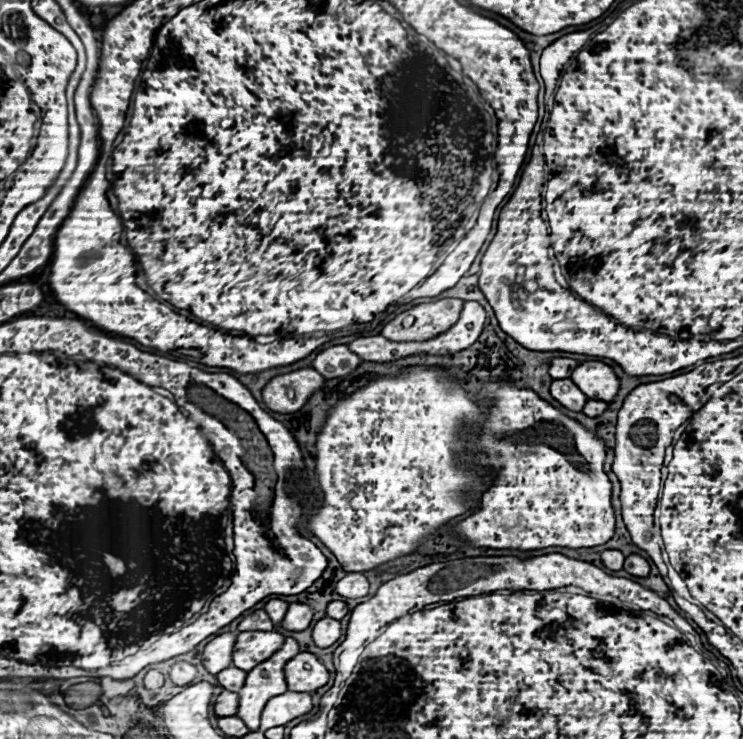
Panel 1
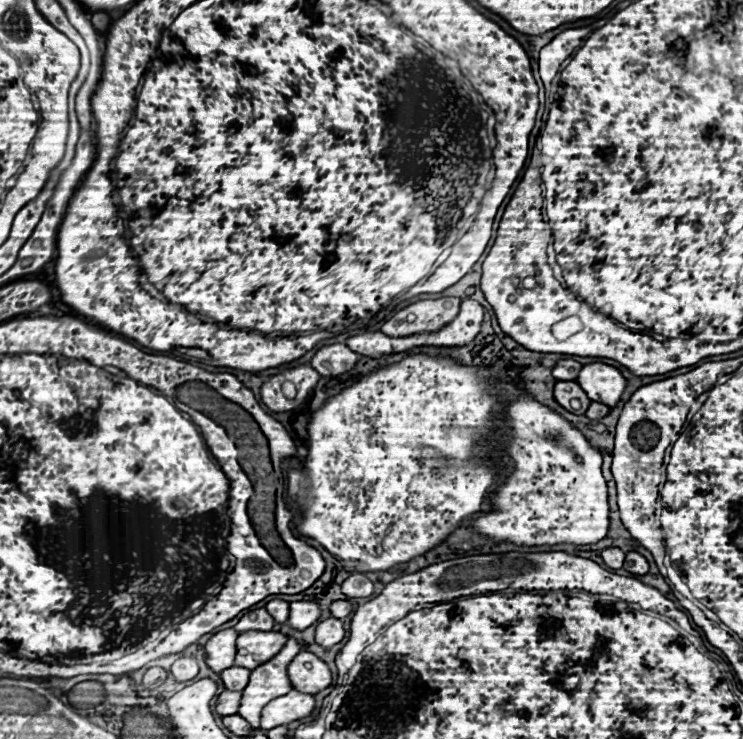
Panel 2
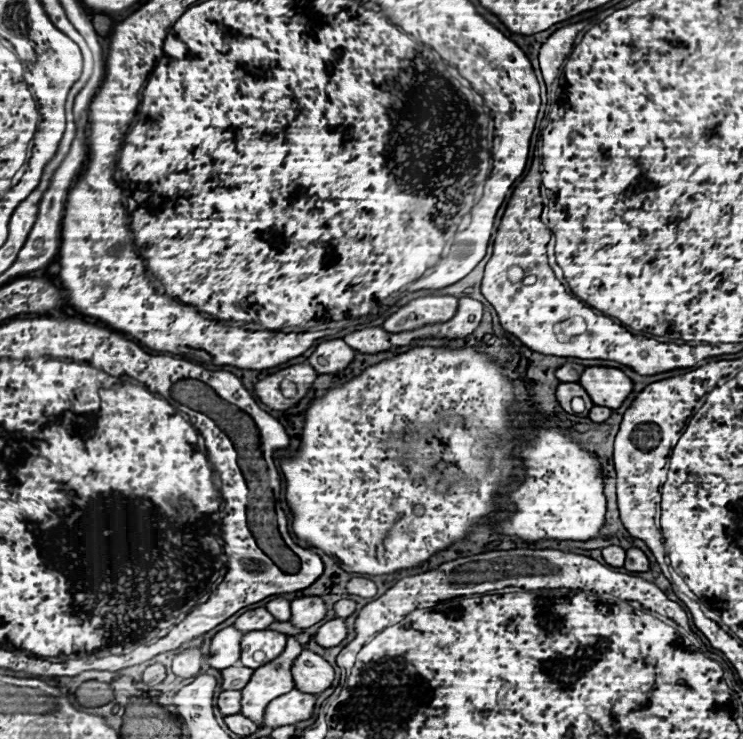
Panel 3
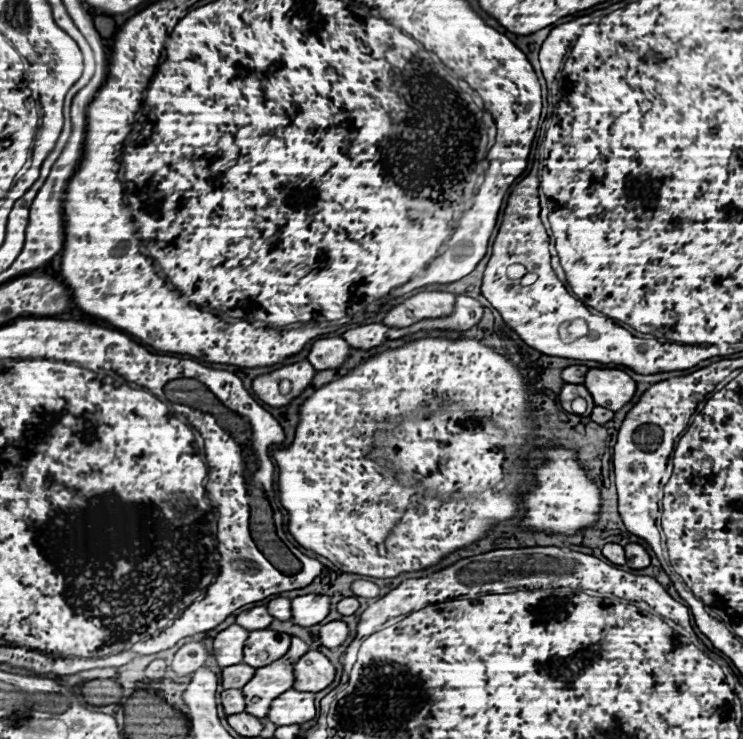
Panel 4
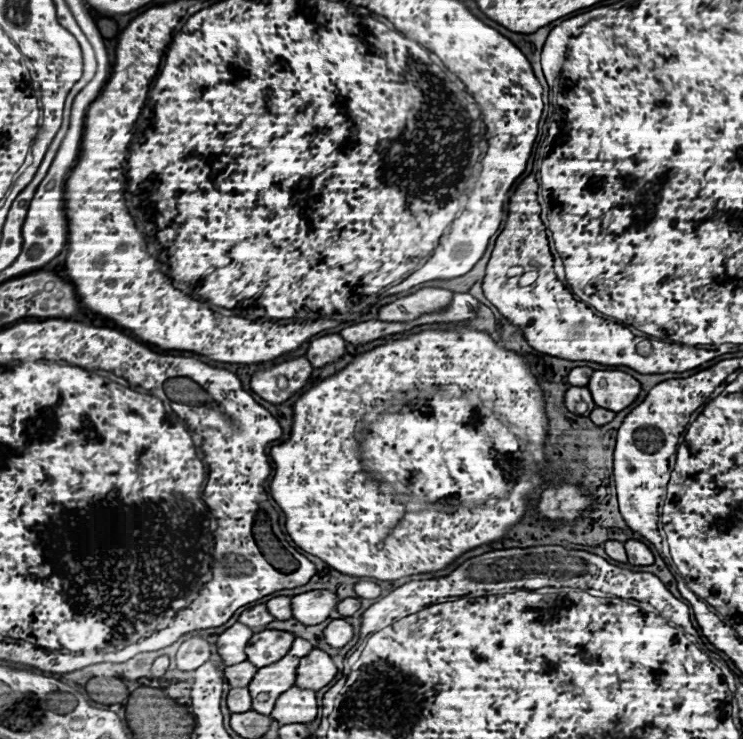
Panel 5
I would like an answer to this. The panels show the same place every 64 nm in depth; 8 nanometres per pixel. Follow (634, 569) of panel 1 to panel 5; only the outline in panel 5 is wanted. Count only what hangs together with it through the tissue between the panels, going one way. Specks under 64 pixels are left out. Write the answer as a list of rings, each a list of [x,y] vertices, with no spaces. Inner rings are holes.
[[[628,540],[626,544],[626,552],[628,552],[628,562],[634,566],[648,566],[654,564],[654,554],[652,550],[640,542],[640,540]]]

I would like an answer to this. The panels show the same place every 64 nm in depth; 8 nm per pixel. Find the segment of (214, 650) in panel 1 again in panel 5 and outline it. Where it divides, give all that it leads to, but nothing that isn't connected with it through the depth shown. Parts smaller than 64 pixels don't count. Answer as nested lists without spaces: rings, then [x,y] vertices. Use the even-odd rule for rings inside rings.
[[[236,622],[234,626],[230,626],[226,632],[222,632],[218,636],[218,654],[222,656],[226,666],[234,666],[246,660],[246,644],[250,644],[250,636],[254,634],[252,628],[248,628],[246,624]]]

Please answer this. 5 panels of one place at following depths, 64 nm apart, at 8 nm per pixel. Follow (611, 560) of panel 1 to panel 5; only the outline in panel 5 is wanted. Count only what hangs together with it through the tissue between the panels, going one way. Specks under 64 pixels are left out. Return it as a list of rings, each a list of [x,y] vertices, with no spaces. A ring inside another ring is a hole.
[[[608,540],[608,542],[604,544],[604,550],[606,550],[606,554],[608,554],[610,558],[614,558],[614,560],[618,560],[618,562],[626,562],[626,560],[628,560],[626,550],[624,550],[624,544],[618,542],[618,540]]]

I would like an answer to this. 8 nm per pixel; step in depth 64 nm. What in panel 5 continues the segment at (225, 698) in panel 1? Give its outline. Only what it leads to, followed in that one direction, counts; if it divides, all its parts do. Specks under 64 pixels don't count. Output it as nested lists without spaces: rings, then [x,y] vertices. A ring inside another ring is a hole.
[[[232,688],[226,696],[226,702],[228,702],[228,708],[232,714],[238,714],[238,712],[246,712],[252,708],[252,696],[250,696],[250,690],[248,688]]]

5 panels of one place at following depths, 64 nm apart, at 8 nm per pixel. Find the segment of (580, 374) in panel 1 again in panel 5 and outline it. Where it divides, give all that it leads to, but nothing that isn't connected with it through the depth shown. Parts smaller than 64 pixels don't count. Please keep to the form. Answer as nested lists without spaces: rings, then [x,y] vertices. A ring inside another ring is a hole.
[[[596,370],[590,376],[588,388],[596,406],[610,408],[612,412],[622,412],[640,394],[640,382],[626,372],[618,370]]]

